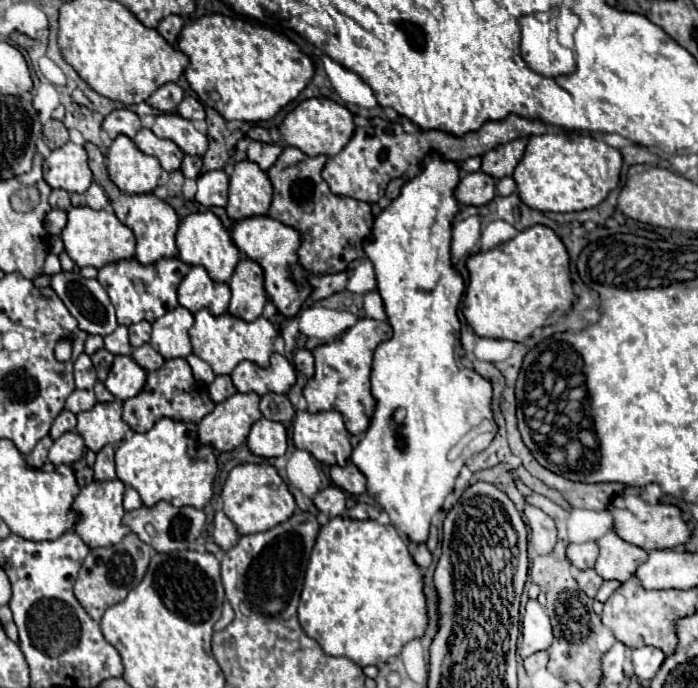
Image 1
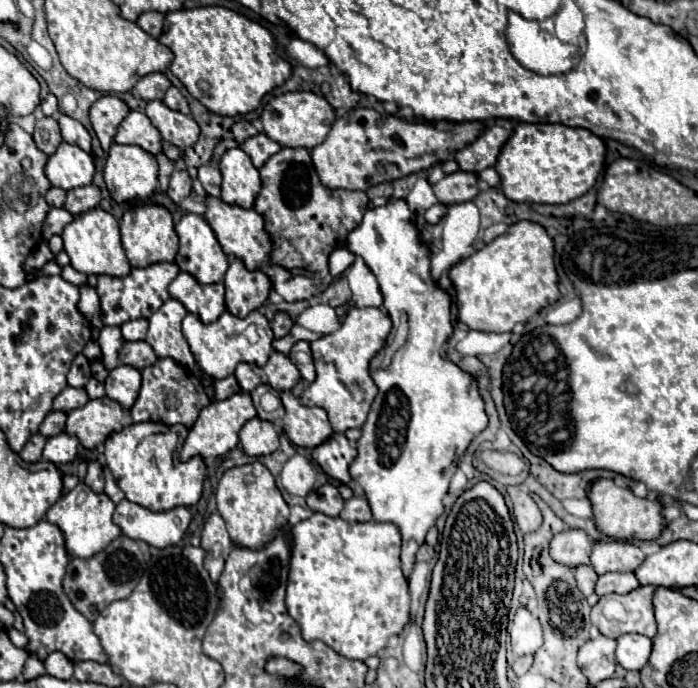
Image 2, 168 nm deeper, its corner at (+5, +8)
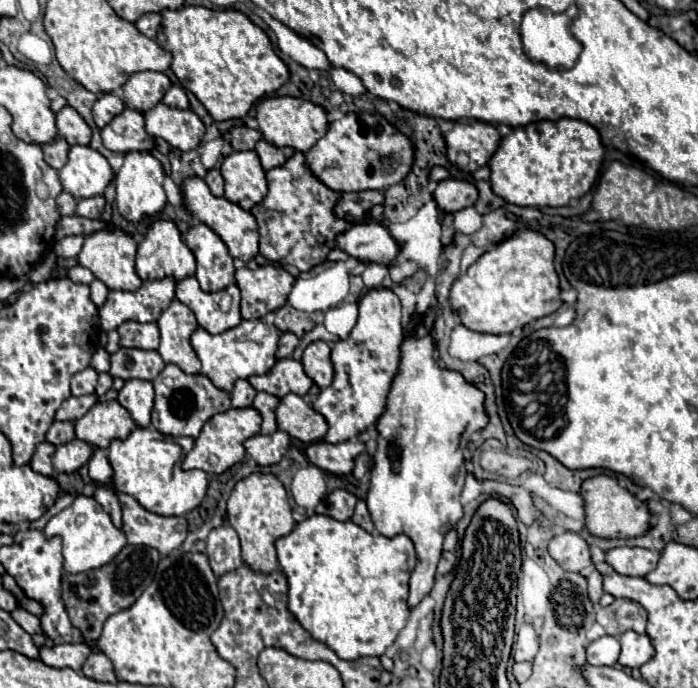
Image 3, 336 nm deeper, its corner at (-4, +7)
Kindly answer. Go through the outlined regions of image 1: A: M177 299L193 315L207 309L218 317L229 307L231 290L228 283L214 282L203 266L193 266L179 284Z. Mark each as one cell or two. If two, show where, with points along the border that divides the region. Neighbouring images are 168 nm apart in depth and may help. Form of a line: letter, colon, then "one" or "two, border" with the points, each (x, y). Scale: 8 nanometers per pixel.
A: one

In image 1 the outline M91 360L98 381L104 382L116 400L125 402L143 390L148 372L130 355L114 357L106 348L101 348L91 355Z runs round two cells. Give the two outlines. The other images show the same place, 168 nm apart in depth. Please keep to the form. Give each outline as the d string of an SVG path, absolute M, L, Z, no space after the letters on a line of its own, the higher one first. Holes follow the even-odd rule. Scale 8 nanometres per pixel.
M101 348L91 355L93 367L96 370L98 381L104 382L108 378L109 371L114 362L114 354L107 351L106 348Z
M130 355L117 356L104 384L116 400L125 402L141 393L147 374Z

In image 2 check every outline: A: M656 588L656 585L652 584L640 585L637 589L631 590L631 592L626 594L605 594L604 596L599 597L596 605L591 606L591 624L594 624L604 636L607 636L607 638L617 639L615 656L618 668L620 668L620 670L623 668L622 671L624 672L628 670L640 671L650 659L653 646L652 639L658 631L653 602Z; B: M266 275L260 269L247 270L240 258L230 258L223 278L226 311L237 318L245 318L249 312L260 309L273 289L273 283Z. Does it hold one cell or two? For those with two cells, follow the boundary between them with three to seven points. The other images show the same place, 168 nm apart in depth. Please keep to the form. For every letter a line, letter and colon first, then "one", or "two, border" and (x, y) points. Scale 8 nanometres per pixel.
A: two, border (617, 639), (623, 633), (632, 632), (642, 633), (651, 639)
B: one

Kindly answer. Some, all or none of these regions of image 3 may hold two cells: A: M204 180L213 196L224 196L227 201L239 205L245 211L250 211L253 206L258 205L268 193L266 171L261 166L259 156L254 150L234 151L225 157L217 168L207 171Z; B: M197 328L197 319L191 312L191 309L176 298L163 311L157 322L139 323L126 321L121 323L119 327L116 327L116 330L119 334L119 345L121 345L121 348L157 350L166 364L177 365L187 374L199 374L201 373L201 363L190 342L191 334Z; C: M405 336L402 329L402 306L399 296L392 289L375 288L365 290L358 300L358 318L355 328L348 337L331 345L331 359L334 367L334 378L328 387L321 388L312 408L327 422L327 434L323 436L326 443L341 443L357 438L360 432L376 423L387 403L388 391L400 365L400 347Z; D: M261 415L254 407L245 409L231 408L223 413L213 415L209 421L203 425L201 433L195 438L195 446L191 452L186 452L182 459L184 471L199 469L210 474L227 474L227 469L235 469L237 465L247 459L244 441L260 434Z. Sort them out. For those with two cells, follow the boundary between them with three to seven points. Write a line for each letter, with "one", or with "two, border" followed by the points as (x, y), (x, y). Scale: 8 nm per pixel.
A: two, border (218, 166), (223, 179), (224, 195)
B: two, border (156, 322), (159, 330), (157, 349)
C: one
D: one

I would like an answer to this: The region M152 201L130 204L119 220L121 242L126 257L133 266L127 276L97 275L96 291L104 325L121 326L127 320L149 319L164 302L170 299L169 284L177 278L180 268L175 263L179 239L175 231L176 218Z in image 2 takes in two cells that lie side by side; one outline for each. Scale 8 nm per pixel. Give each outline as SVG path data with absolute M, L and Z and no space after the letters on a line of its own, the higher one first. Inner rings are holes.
M152 201L130 204L131 207L124 212L119 220L121 242L130 265L134 268L145 268L155 262L175 261L179 248L179 239L175 231L176 218L158 204L148 204Z
M175 261L155 262L145 268L132 268L127 276L97 275L96 291L100 298L100 310L104 325L121 326L127 320L149 319L164 302L170 299L169 284L177 278L180 268Z

